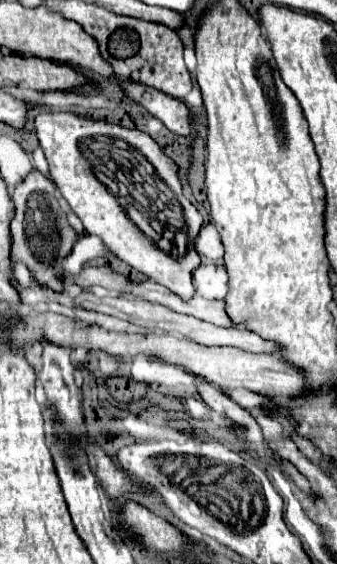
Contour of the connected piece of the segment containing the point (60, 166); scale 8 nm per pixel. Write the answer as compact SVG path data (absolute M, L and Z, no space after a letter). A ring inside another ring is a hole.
M45 113L35 117L35 131L39 137L39 143L45 151L45 157L49 161L51 179L57 183L57 189L67 199L75 215L83 221L87 233L97 235L103 239L103 243L127 265L141 271L143 275L157 279L157 283L165 285L169 291L179 295L181 299L191 299L195 295L195 287L191 283L191 273L199 267L199 255L195 251L195 235L203 223L201 213L191 205L191 201L183 195L183 185L179 177L179 165L163 153L163 149L153 141L147 133L139 129L127 129L115 123L109 123L105 119L89 119L75 113ZM121 139L141 151L147 161L155 167L157 175L167 183L167 187L175 193L177 201L181 201L181 209L185 203L185 209L189 209L189 237L187 247L181 257L171 257L165 251L161 251L149 237L145 237L139 227L127 217L115 195L97 179L95 171L103 171L105 165L111 161L111 145Z

